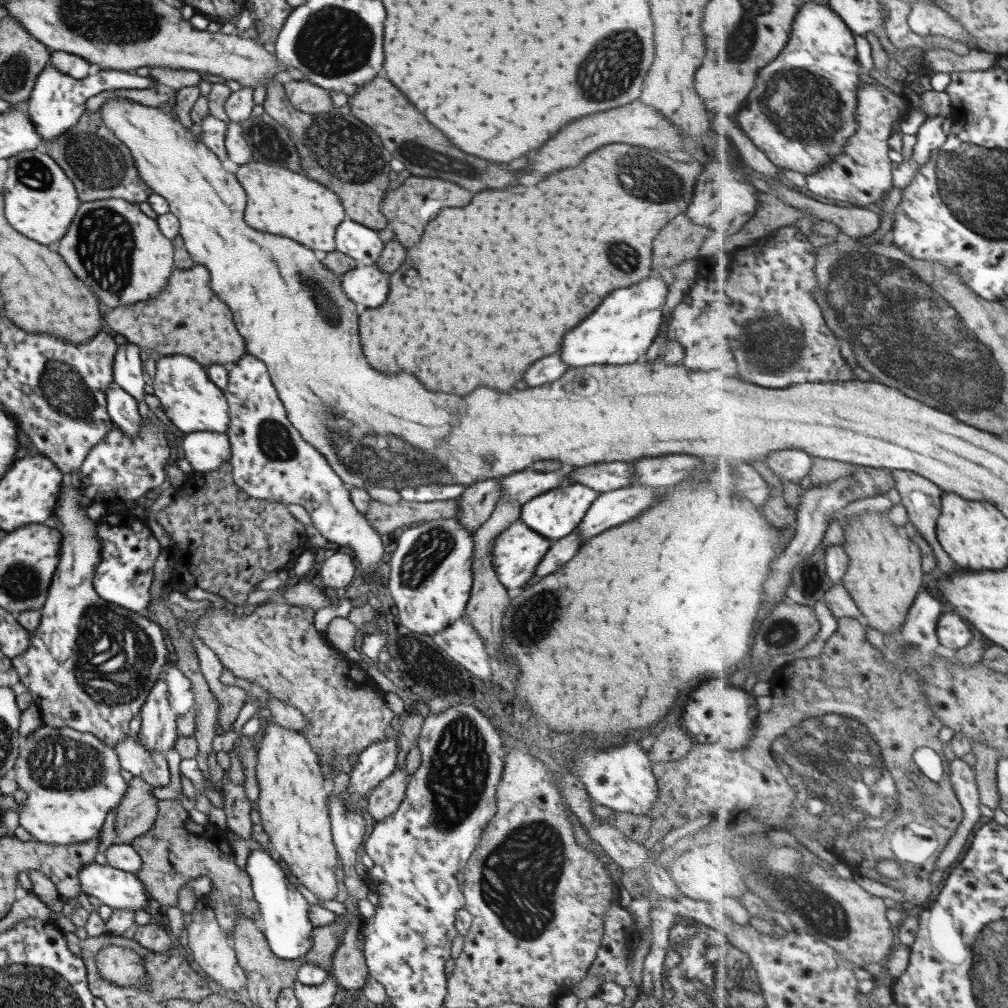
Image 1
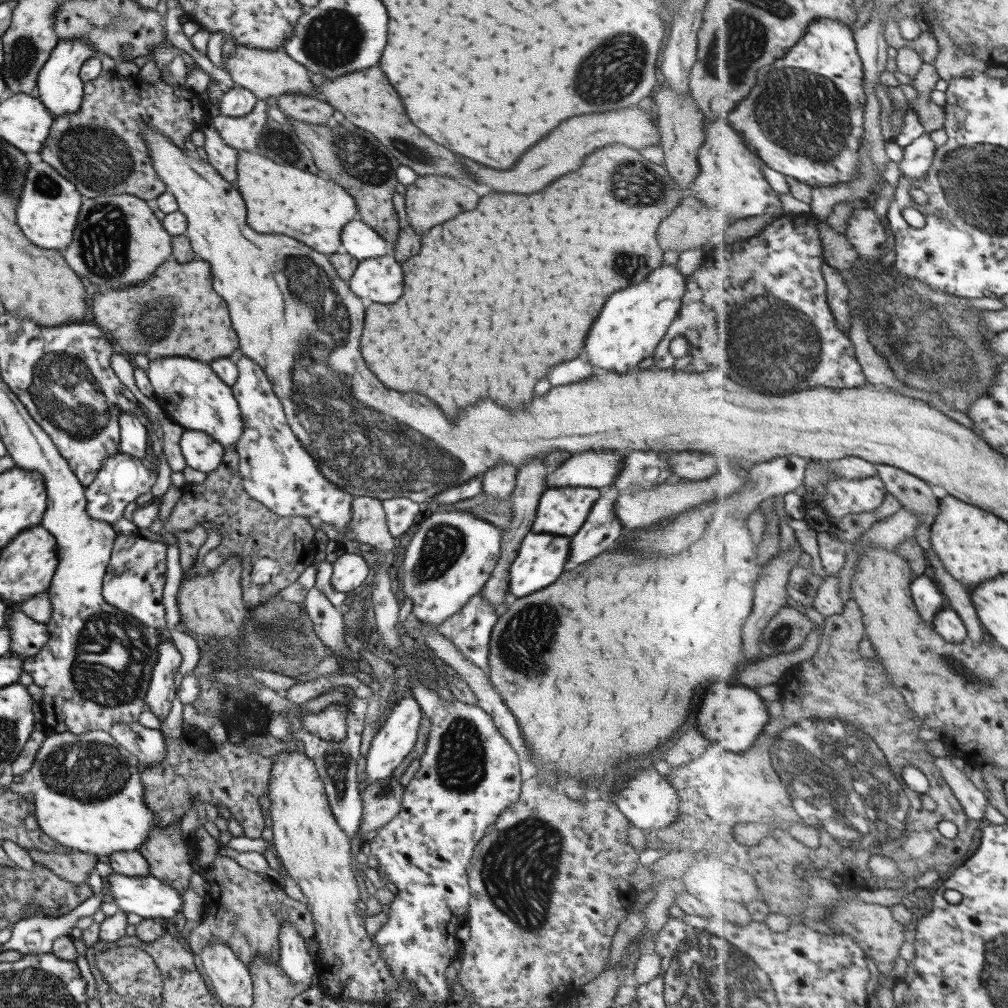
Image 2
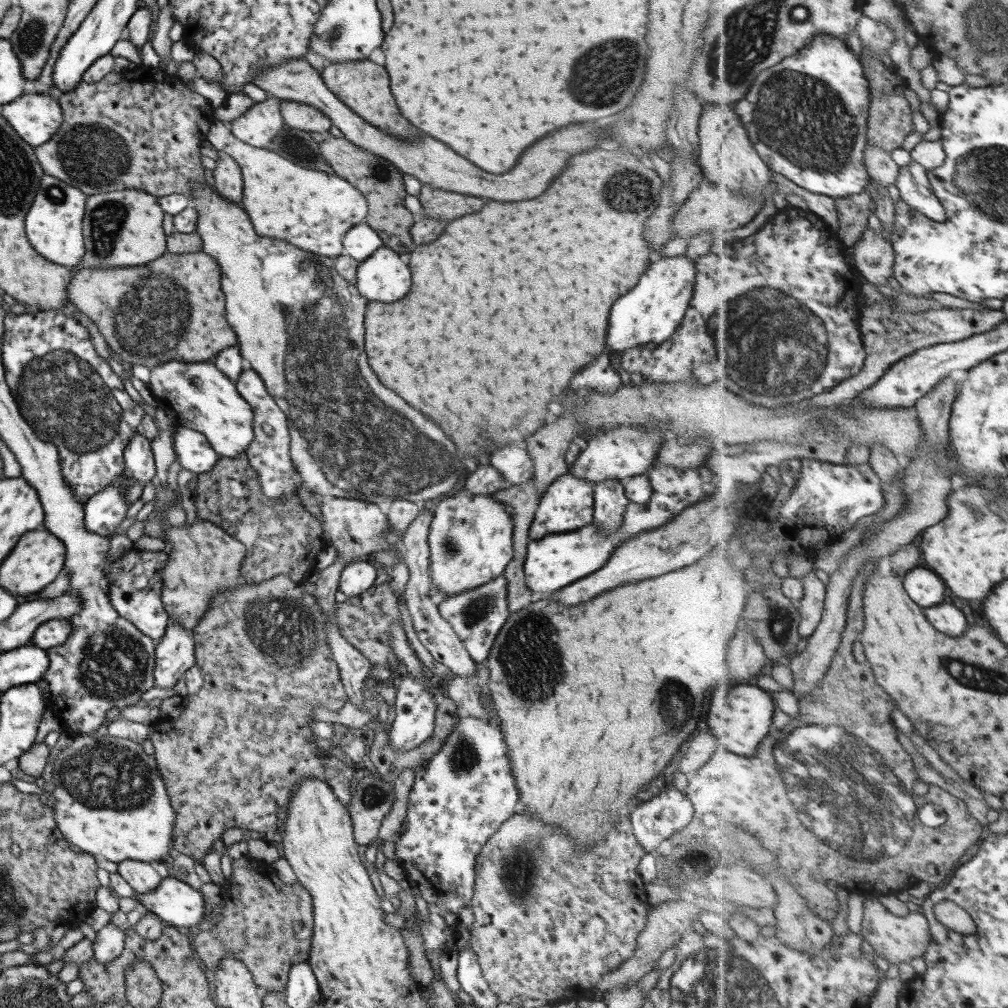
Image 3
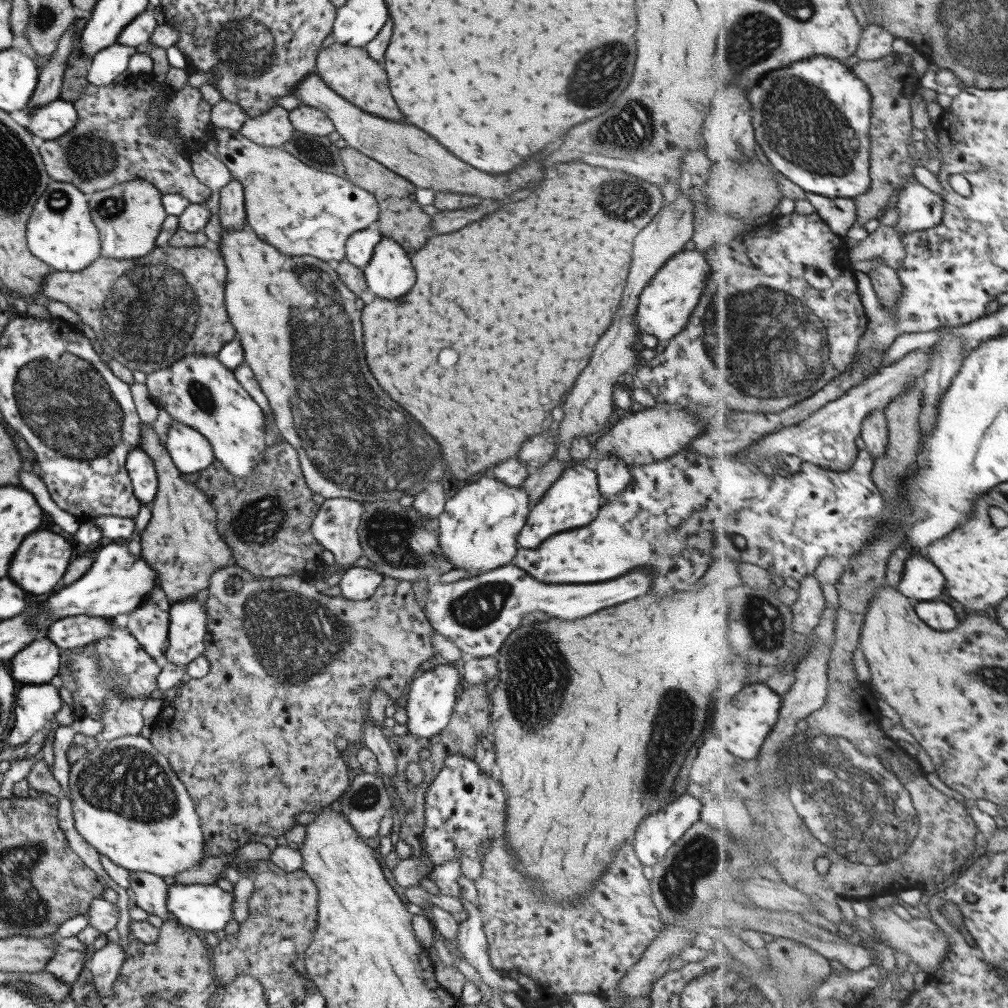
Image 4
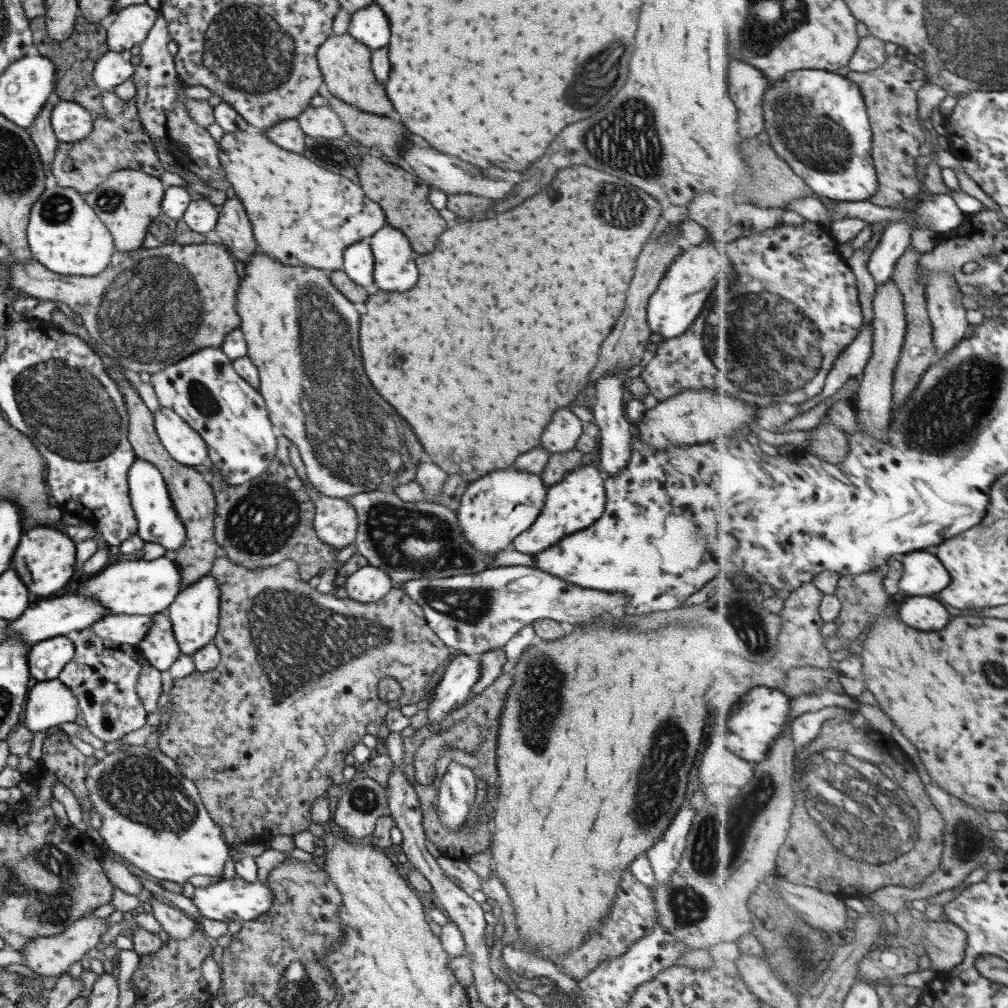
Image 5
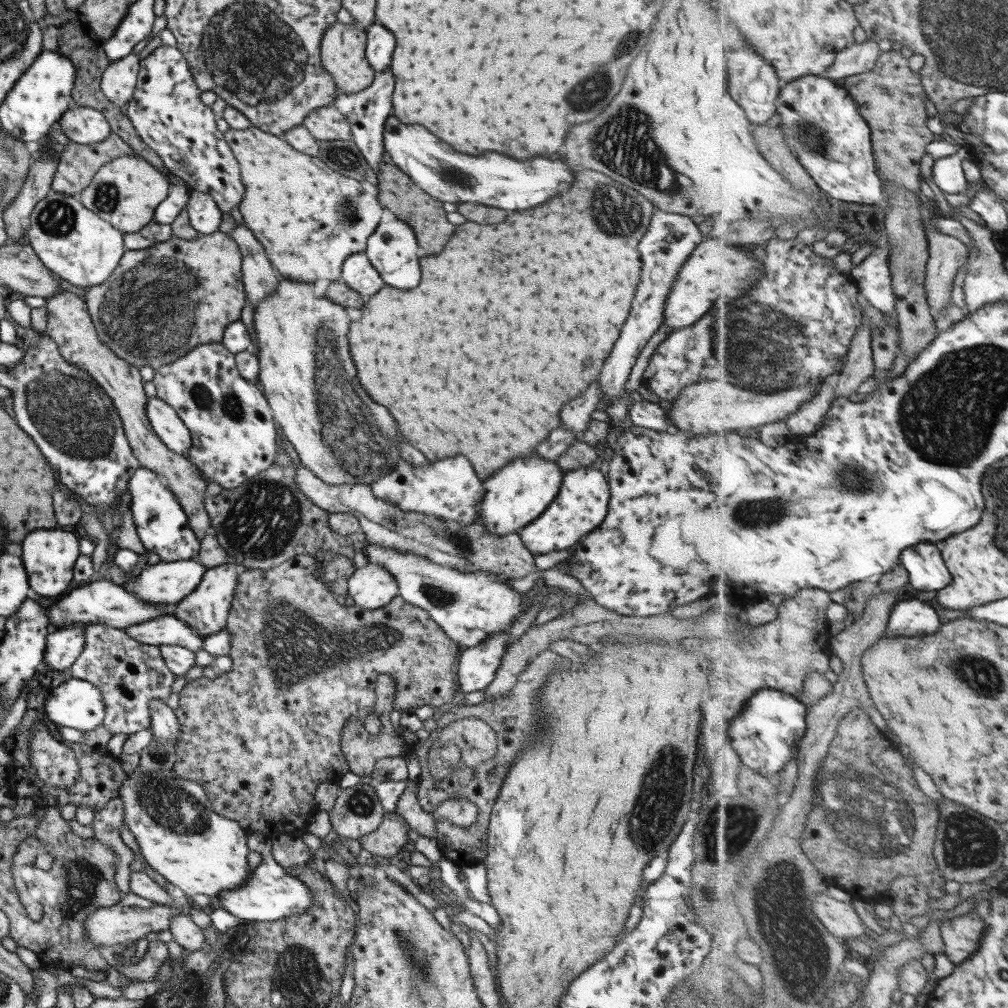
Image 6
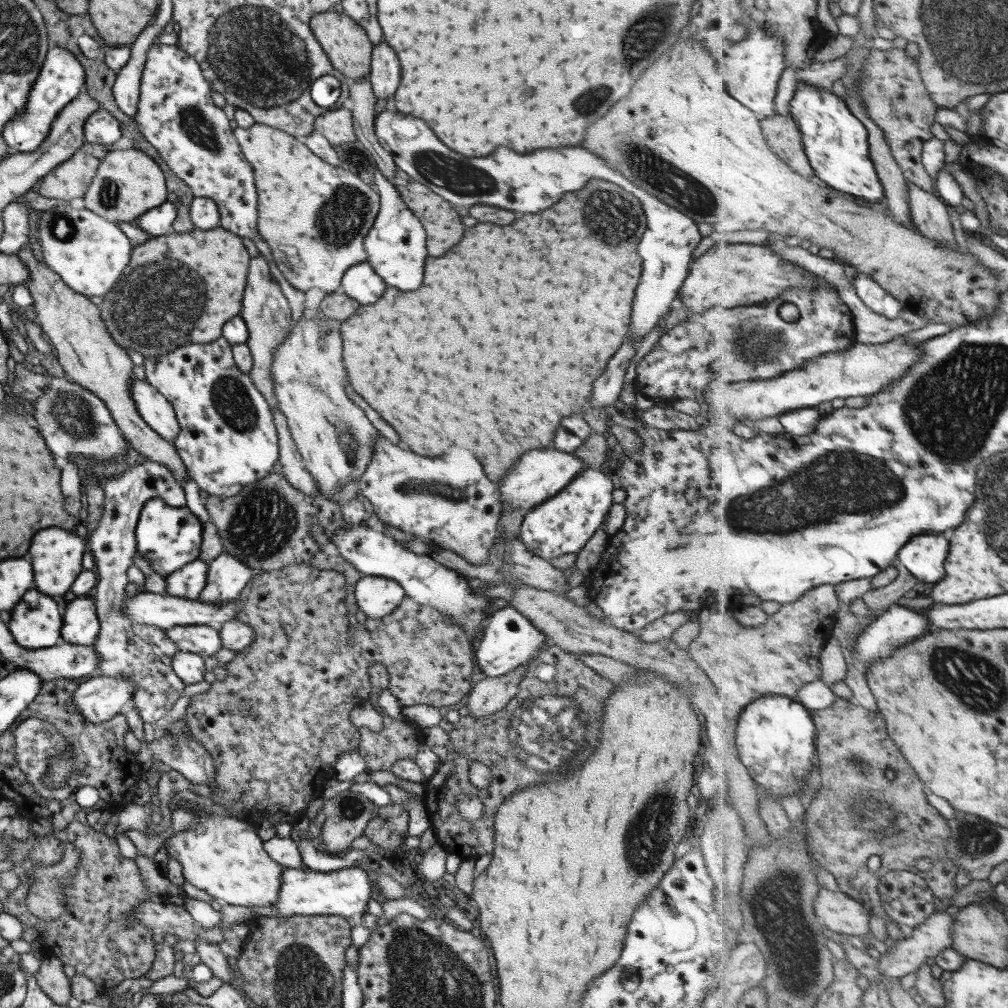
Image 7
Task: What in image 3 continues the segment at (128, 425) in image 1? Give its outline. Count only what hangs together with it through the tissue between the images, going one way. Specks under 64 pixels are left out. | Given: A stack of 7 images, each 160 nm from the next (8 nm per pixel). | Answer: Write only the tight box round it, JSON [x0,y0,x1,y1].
[123,433,157,486]

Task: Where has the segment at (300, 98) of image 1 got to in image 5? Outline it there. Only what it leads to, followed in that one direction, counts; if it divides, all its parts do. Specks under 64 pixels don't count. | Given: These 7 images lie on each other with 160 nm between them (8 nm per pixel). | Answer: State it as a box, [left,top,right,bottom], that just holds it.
[295,106,345,139]

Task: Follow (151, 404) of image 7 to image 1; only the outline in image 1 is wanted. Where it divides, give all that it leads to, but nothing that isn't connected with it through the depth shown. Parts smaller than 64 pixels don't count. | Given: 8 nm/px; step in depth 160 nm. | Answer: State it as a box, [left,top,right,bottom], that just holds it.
[182,432,231,473]

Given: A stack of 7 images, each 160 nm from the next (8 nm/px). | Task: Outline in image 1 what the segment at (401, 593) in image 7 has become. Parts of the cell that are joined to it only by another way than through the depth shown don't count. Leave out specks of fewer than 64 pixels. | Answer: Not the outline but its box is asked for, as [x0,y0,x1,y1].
[316,549,354,593]

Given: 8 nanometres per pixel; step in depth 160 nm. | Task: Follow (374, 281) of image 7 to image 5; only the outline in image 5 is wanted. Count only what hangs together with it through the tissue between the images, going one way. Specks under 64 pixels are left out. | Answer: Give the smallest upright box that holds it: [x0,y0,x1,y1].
[342,238,378,294]

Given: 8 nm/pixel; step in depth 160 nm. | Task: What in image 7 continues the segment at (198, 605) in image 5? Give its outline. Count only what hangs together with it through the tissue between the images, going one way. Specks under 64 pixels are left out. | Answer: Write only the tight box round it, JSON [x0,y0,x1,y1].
[196,552,252,604]

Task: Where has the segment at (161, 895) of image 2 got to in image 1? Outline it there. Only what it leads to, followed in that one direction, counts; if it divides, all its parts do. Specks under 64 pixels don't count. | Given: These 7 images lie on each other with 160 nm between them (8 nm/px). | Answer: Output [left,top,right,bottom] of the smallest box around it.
[79,862,150,912]

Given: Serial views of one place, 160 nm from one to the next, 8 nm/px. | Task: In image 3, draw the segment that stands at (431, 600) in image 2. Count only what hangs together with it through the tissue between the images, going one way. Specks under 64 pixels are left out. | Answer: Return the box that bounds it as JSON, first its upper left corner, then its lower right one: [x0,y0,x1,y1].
[428,489,514,598]

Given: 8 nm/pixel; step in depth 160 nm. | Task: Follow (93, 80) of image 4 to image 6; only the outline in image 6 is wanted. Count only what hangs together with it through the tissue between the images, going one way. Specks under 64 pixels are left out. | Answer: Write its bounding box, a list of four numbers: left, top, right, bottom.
[101,52,138,107]

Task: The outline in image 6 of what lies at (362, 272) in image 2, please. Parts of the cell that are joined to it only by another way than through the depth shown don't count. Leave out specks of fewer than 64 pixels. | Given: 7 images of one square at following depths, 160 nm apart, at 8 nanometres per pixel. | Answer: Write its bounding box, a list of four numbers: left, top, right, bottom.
[366,218,420,290]

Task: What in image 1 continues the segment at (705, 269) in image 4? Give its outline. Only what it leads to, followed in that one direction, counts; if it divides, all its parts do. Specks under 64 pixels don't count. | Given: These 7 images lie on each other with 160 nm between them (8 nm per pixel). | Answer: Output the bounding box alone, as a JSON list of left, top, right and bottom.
[560,273,669,367]

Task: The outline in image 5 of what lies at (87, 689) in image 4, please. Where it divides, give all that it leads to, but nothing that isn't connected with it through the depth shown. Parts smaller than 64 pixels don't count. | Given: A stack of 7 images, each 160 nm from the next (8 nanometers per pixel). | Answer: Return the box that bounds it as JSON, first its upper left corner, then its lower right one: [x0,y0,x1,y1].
[136,657,163,714]

